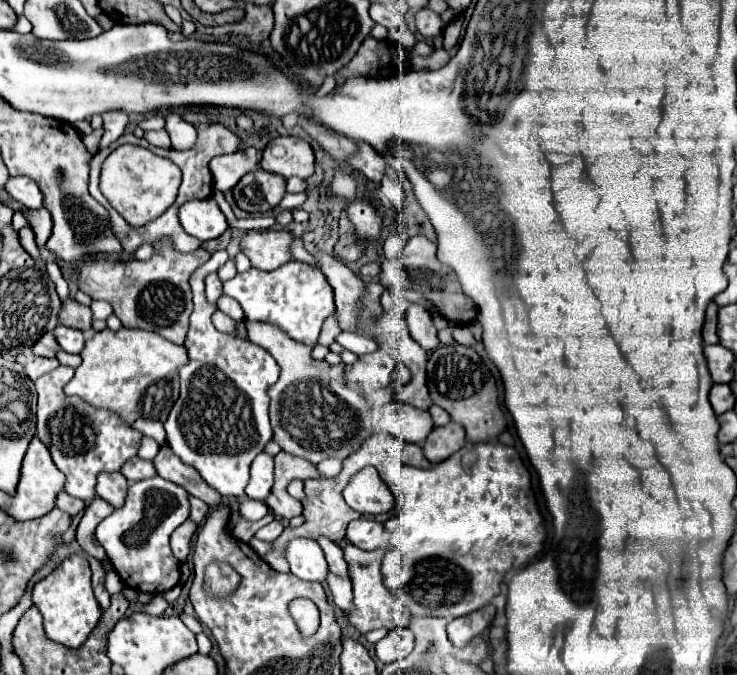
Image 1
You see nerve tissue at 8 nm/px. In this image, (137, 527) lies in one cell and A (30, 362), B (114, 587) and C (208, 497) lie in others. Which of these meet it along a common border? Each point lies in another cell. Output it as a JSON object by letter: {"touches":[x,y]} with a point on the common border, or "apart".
{"A":"apart","B":{"touches":[119,576]},"C":{"touches":[173,483]}}

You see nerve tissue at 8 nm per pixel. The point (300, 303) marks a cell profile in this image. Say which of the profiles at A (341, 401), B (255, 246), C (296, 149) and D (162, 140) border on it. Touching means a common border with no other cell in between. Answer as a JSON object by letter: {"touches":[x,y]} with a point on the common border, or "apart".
{"A":{"touches":[280,329]},"B":{"touches":[273,269]},"C":"apart","D":"apart"}

